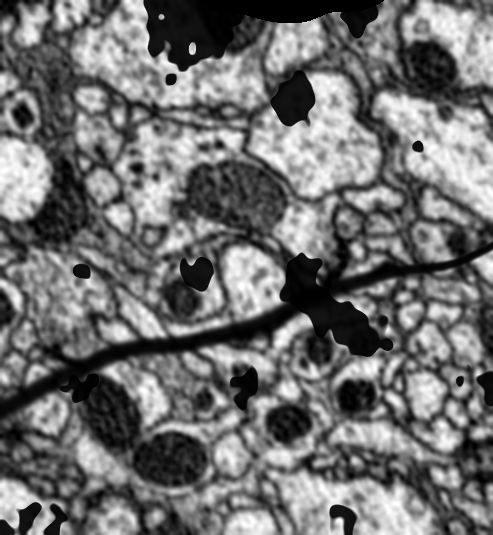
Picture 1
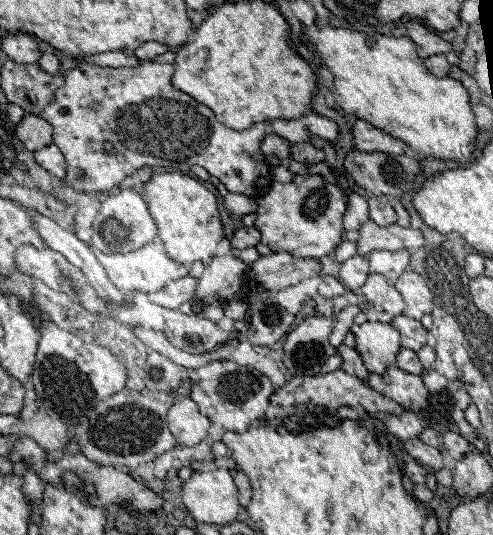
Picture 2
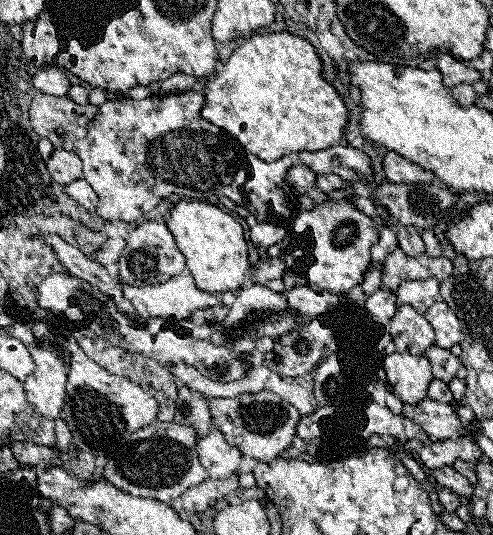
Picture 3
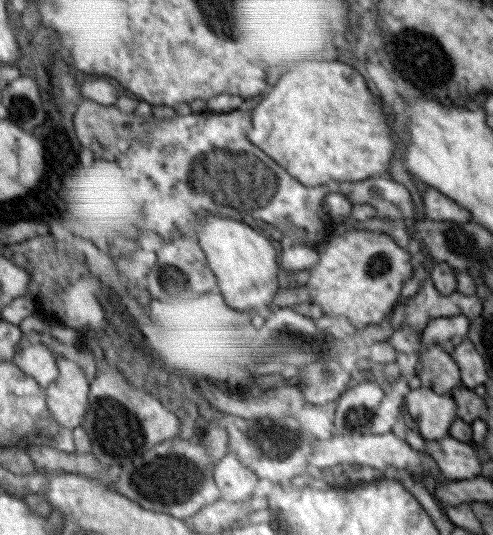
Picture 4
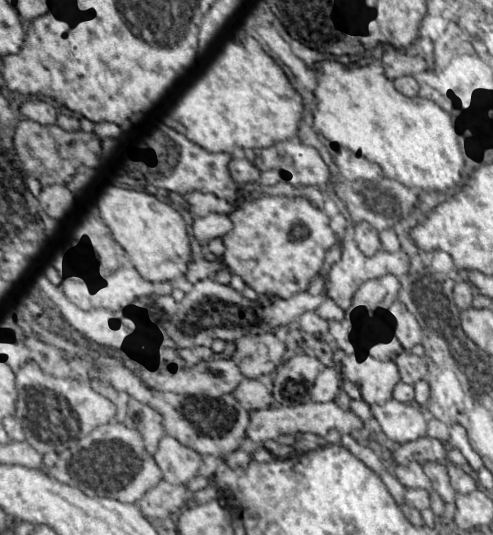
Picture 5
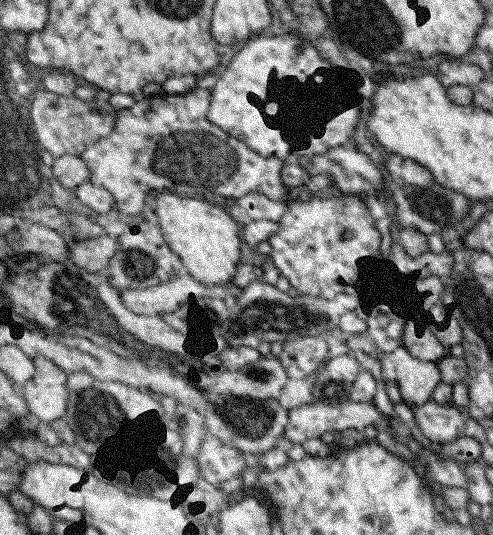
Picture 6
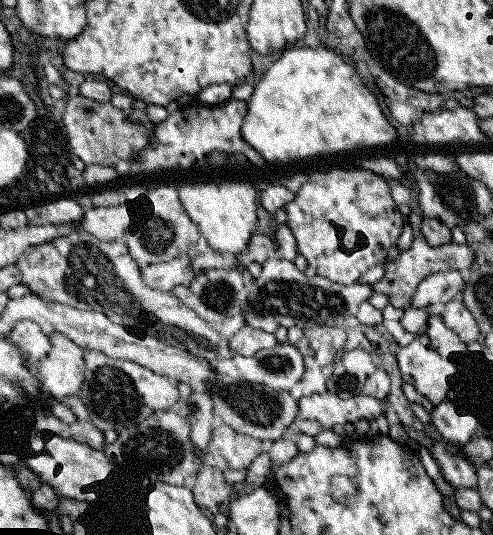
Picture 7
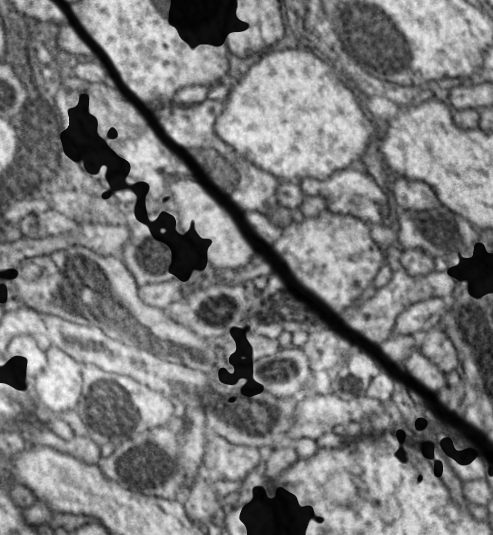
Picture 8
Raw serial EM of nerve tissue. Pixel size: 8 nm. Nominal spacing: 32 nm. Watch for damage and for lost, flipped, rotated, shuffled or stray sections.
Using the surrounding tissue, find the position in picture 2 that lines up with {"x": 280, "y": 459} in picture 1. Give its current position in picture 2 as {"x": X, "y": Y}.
{"x": 236, "y": 421}

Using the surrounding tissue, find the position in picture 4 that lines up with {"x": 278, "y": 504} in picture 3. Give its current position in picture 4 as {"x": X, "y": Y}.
{"x": 290, "y": 530}

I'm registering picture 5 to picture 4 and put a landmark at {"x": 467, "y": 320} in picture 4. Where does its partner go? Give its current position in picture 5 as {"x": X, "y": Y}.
{"x": 395, "y": 279}

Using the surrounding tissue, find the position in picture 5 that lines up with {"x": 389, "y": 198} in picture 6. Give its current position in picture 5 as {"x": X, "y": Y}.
{"x": 340, "y": 194}

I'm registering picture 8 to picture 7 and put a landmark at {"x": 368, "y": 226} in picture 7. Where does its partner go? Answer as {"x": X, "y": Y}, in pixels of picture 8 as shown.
{"x": 344, "y": 267}

